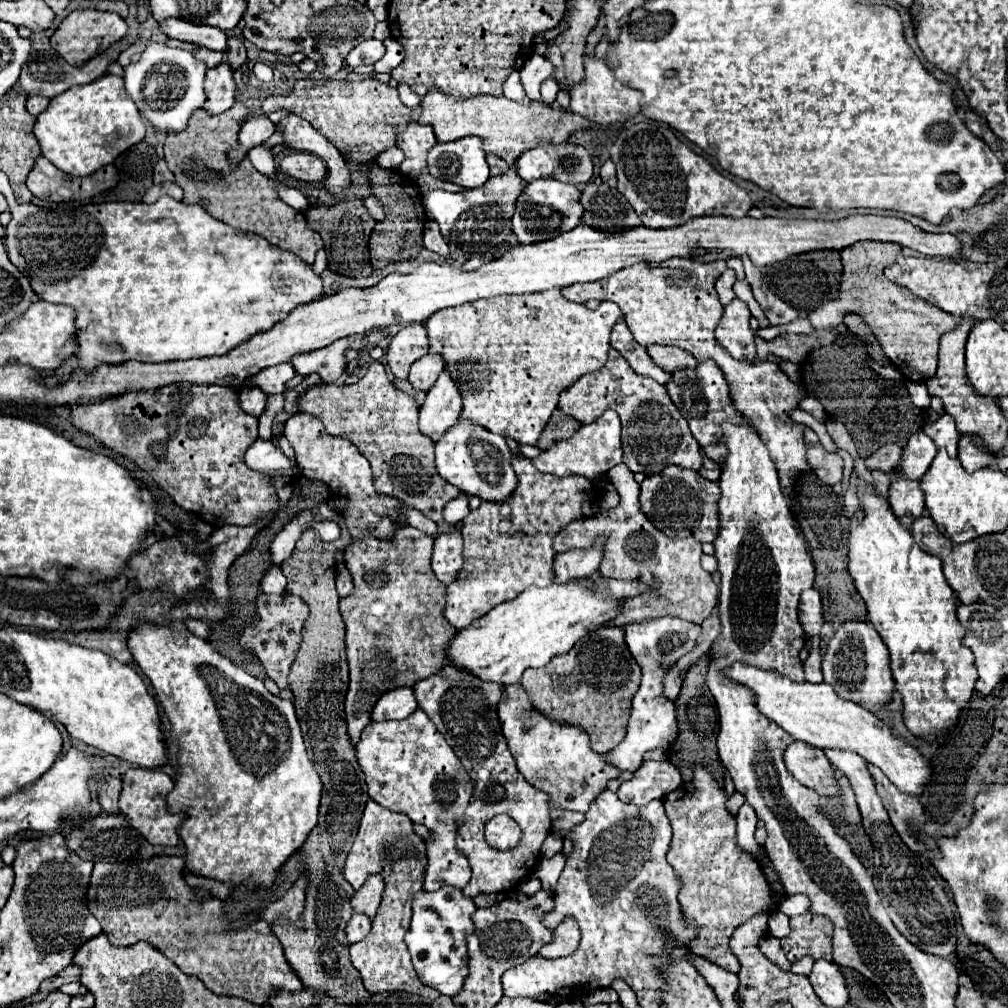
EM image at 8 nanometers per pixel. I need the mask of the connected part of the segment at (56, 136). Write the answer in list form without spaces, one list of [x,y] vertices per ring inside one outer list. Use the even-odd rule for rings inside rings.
[[[104,75],[88,85],[70,87],[50,101],[34,125],[42,155],[60,171],[76,177],[92,175],[104,165],[110,165],[120,153],[140,143],[144,133],[146,125],[124,89],[124,79],[116,75]]]

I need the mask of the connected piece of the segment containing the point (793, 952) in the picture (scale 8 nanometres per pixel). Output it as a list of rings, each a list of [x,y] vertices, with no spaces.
[[[806,911],[804,915],[790,917],[790,933],[780,943],[792,963],[806,955],[832,961],[832,931],[834,925],[828,917]]]

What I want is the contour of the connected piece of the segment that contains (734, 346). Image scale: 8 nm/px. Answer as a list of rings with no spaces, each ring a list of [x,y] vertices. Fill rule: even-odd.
[[[734,299],[730,305],[726,305],[724,315],[716,327],[716,339],[720,345],[734,357],[734,359],[756,359],[756,343],[752,329],[748,325],[750,311],[746,303],[740,299]]]

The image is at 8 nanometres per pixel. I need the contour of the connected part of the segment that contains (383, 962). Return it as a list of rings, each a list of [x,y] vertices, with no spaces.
[[[370,799],[366,803],[356,841],[348,853],[346,867],[344,867],[344,877],[355,891],[364,885],[368,875],[382,875],[386,885],[382,893],[382,905],[372,921],[372,931],[366,935],[364,941],[350,945],[350,961],[360,971],[362,983],[368,989],[368,993],[406,991],[406,993],[422,995],[428,999],[440,997],[436,989],[426,987],[416,977],[410,953],[404,943],[404,935],[408,931],[410,917],[412,917],[410,903],[414,893],[422,889],[424,869],[426,869],[426,843],[420,835],[414,833],[412,821],[406,815],[394,813],[378,805],[374,799]]]

